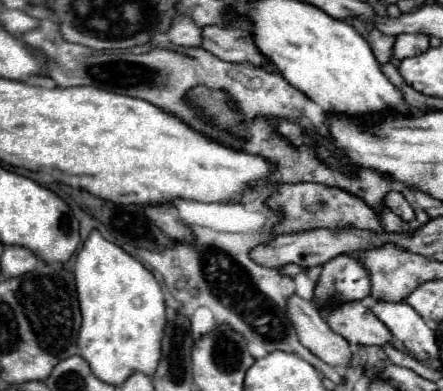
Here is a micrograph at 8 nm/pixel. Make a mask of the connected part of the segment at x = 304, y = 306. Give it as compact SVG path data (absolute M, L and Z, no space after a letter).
M292 296L288 302L290 322L294 322L298 340L320 360L330 366L350 366L352 350L350 344L334 334L326 320L318 314L318 308L310 300Z

